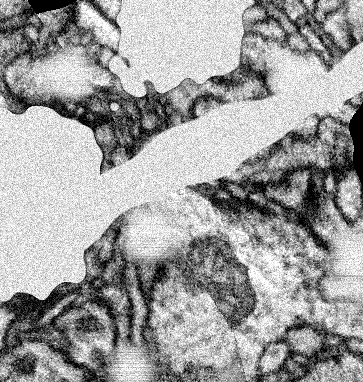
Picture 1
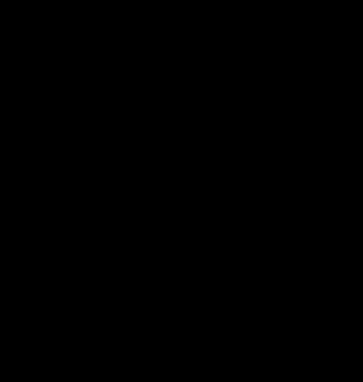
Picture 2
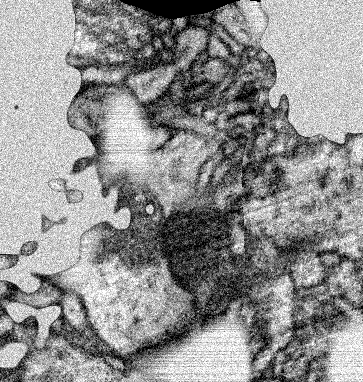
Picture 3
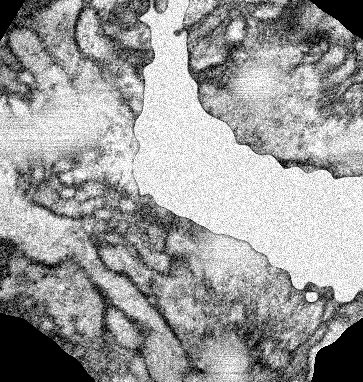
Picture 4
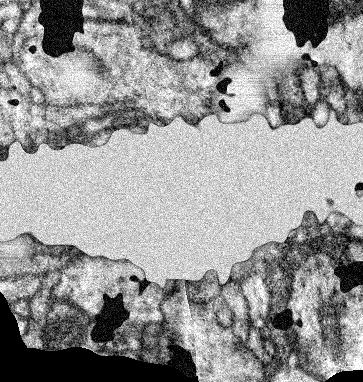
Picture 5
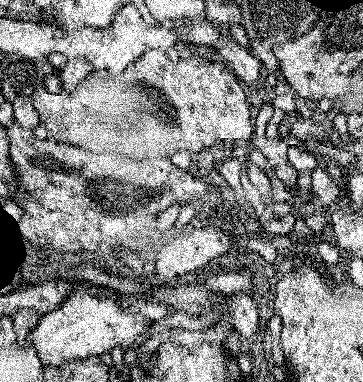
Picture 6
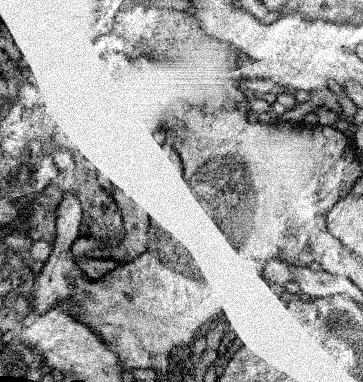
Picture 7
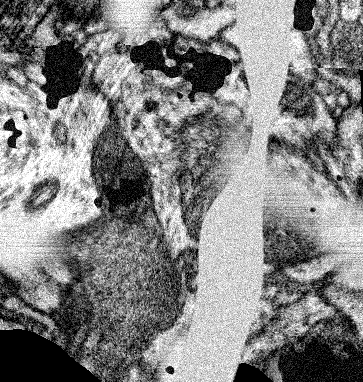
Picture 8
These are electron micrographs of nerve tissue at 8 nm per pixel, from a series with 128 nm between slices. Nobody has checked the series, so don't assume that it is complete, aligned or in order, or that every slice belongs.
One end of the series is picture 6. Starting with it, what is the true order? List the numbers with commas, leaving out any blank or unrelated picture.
6, 5, 4, 7, 1, 3, 8

